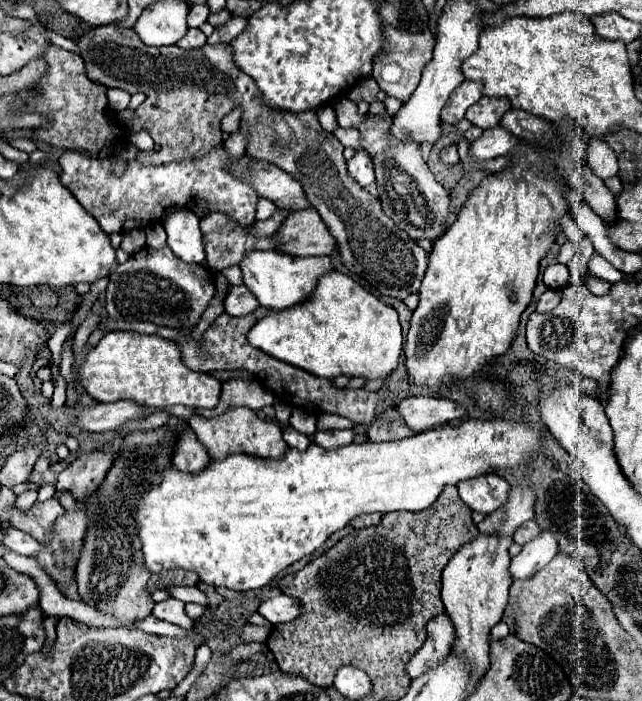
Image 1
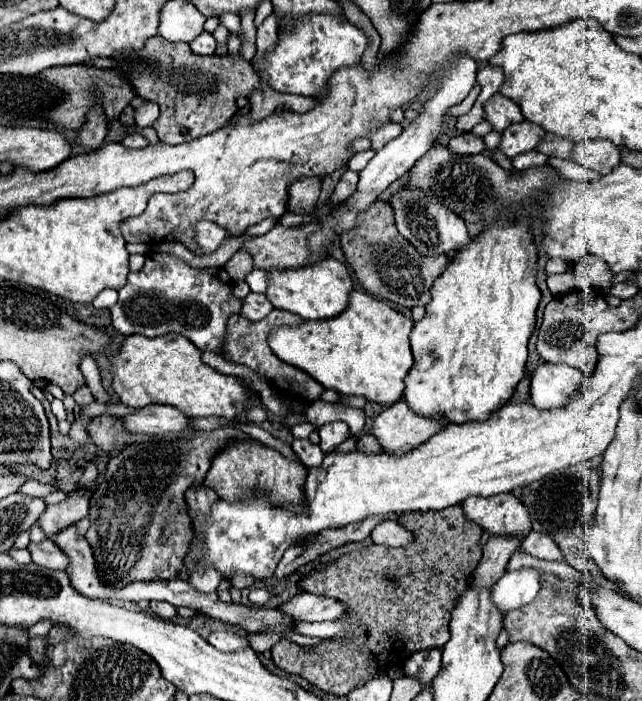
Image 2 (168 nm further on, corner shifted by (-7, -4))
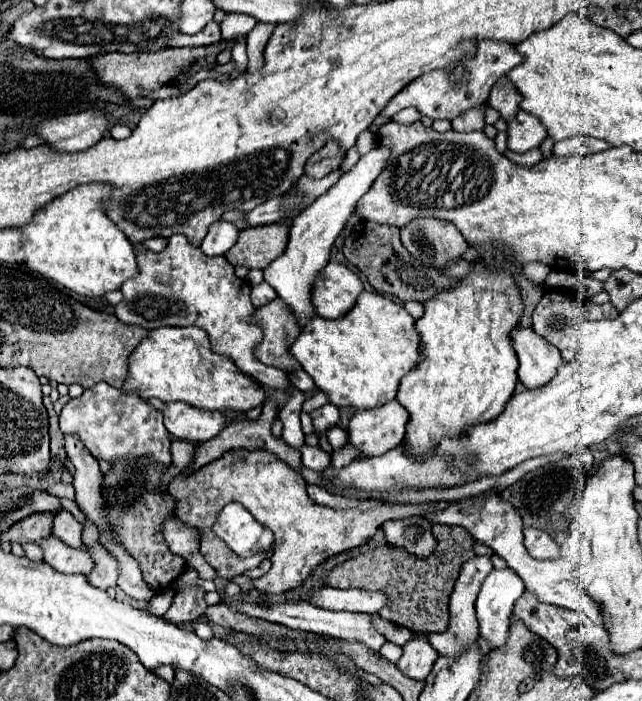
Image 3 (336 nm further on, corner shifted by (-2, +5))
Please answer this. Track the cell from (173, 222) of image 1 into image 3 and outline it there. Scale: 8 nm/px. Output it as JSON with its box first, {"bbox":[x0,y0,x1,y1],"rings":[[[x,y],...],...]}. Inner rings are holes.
{"bbox":[201,219,239,255],"rings":[[[219,219],[219,221],[211,223],[207,237],[201,243],[201,249],[207,255],[225,255],[237,241],[237,235],[239,235],[239,231],[233,227],[233,223]]]}

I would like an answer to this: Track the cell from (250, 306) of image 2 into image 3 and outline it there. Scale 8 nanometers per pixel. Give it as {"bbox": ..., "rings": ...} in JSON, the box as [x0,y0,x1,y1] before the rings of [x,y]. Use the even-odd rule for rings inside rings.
{"bbox":[251,283,277,307],"rings":[[[261,283],[261,285],[251,287],[251,301],[253,301],[255,307],[261,307],[261,305],[273,301],[275,297],[277,297],[277,293],[267,283]]]}

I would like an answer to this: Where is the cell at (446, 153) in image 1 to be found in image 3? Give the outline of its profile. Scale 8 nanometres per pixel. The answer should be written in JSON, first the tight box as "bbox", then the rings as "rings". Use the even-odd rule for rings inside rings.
{"bbox":[451,107,485,133],"rings":[[[475,107],[459,117],[455,117],[451,121],[451,127],[453,131],[465,131],[465,133],[471,133],[471,131],[479,131],[483,129],[485,125],[485,119],[483,119],[483,107]]]}

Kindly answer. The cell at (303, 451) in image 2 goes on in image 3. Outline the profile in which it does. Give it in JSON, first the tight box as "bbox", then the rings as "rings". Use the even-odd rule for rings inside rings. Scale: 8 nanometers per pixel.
{"bbox":[301,445,331,471],"rings":[[[303,445],[301,447],[301,461],[305,467],[309,467],[311,471],[323,471],[329,463],[331,463],[331,455],[325,453],[319,445],[311,447],[311,445]]]}

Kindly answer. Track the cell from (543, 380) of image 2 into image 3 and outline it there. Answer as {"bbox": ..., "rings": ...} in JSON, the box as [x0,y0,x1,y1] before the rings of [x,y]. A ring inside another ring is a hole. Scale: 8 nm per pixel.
{"bbox":[511,327,563,389],"rings":[[[517,327],[511,337],[519,357],[519,381],[527,389],[539,389],[547,385],[555,377],[557,367],[563,365],[561,353],[533,329]]]}

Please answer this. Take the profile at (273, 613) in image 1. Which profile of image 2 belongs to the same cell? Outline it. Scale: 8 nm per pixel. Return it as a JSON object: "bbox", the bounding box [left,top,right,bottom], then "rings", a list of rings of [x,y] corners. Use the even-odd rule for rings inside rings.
{"bbox":[282,592,348,622],"rings":[[[302,592],[294,596],[290,602],[286,602],[282,608],[288,616],[300,622],[322,622],[322,620],[340,620],[342,616],[348,616],[348,606],[340,600],[328,598],[328,596],[316,596]]]}

